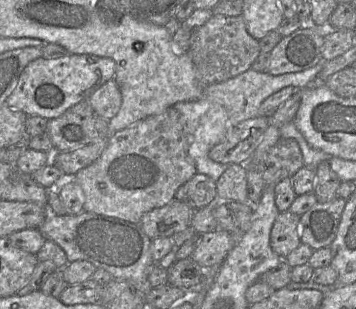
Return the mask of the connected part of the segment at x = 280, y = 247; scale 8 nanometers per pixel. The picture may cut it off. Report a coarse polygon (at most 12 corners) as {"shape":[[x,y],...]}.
{"shape":[[280,212],[271,234],[275,253],[285,259],[302,243],[300,216]]}

